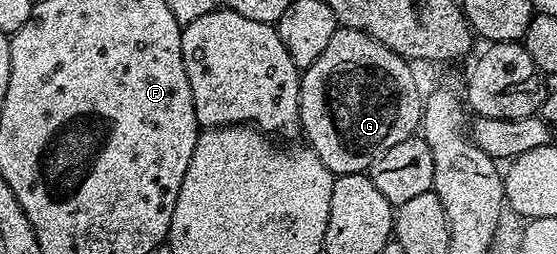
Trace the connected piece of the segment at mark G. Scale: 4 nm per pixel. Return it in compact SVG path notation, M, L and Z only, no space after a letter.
M338 27L331 35L327 47L323 47L323 55L319 55L319 59L315 59L315 63L311 63L301 73L301 94L299 95L300 132L303 134L303 137L305 133L306 139L309 140L306 141L308 148L312 149L316 157L334 175L365 173L375 163L375 159L379 159L379 155L383 155L383 151L391 151L391 147L395 147L395 143L403 143L403 139L414 136L418 132L423 112L423 92L421 93L420 87L417 86L417 77L413 74L412 68L414 69L414 66L406 58L400 57L398 53L391 51L387 47L383 47L383 43L371 39L371 35L363 35L363 31Z

